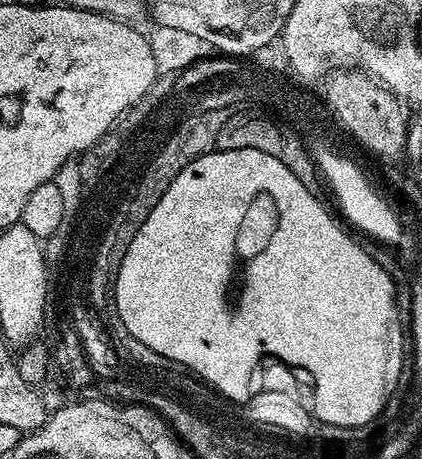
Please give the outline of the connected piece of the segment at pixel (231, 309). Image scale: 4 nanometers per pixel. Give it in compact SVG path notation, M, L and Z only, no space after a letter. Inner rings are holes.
M222 153L222 157L206 157L206 161L190 165L190 169L176 175L160 195L159 201L136 231L119 265L112 300L118 310L119 320L132 336L175 366L189 371L215 391L239 392L242 388L244 363L263 347L271 351L284 351L284 355L291 359L301 359L318 376L318 409L314 417L326 425L356 428L357 425L368 424L382 412L403 380L403 376L398 374L398 343L404 337L404 330L400 323L394 321L390 288L390 281L382 277L382 268L370 265L370 261L366 261L366 257L362 257L362 253L358 253L358 249L354 249L354 245L350 245L350 241L346 241L346 237L342 237L342 233L338 233L338 229L326 221L326 213L322 213L322 209L310 201L310 193L306 193L306 189L302 189L302 185L298 185L298 181L294 181L294 177L290 177L282 165L278 165L278 161L262 157L262 153Z

